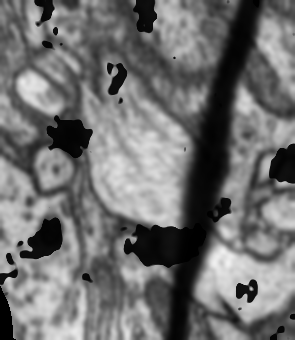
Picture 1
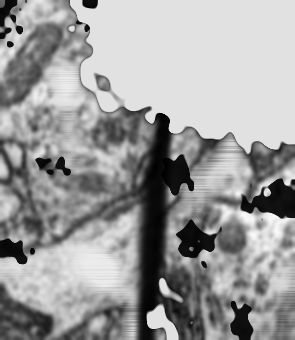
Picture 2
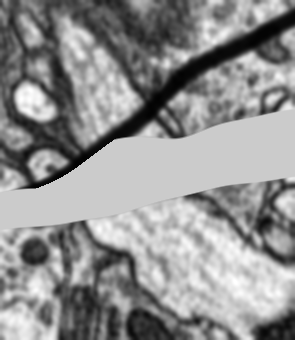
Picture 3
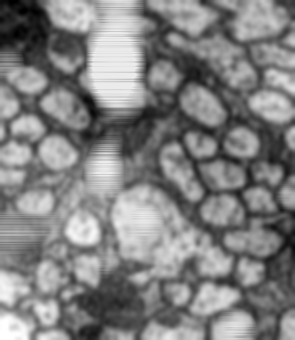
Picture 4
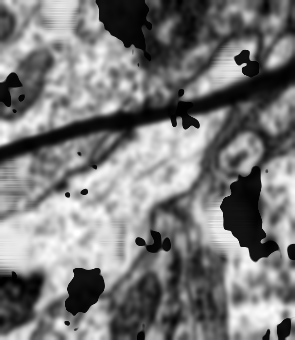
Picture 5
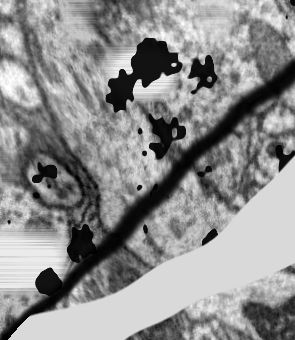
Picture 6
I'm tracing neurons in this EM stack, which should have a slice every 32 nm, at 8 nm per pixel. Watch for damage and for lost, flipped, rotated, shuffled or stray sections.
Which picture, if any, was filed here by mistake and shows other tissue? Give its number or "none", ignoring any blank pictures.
4

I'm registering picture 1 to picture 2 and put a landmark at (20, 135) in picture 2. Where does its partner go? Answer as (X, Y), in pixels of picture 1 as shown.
(264, 144)

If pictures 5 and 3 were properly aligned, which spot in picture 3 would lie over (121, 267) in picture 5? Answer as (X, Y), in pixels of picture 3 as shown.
(168, 298)

